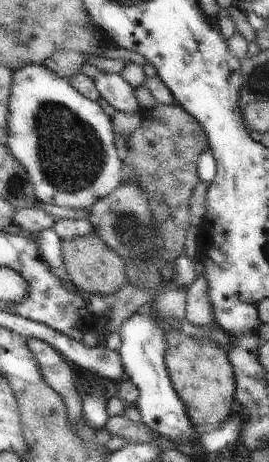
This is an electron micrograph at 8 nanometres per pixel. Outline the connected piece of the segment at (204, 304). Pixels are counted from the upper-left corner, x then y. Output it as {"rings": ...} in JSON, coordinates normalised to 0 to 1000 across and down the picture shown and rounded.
{"rings":[[[762,597],[732,600],[695,623],[691,697],[717,706],[777,706],[792,695],[792,667],[770,641]]]}

